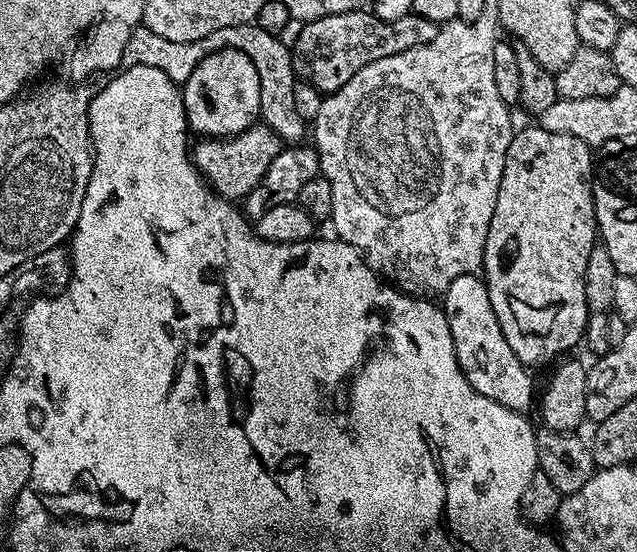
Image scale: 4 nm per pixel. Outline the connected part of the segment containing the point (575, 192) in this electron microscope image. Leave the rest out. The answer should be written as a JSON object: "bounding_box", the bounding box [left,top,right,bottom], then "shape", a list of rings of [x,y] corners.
{"bounding_box":[481,127,597,367],"shape":[[[538,127],[523,129],[514,134],[509,143],[509,151],[505,155],[505,171],[501,175],[501,187],[497,191],[497,207],[493,207],[493,223],[489,223],[489,235],[485,239],[483,252],[483,268],[481,276],[487,282],[489,303],[493,303],[493,312],[497,315],[497,323],[501,323],[501,331],[513,347],[513,355],[521,359],[528,367],[534,365],[550,366],[556,359],[562,358],[566,349],[584,340],[587,331],[587,314],[585,303],[585,263],[589,263],[589,251],[597,248],[597,226],[595,223],[595,196],[591,194],[593,180],[592,150],[581,139],[573,139],[573,135],[557,135],[557,131],[545,131]]]}

